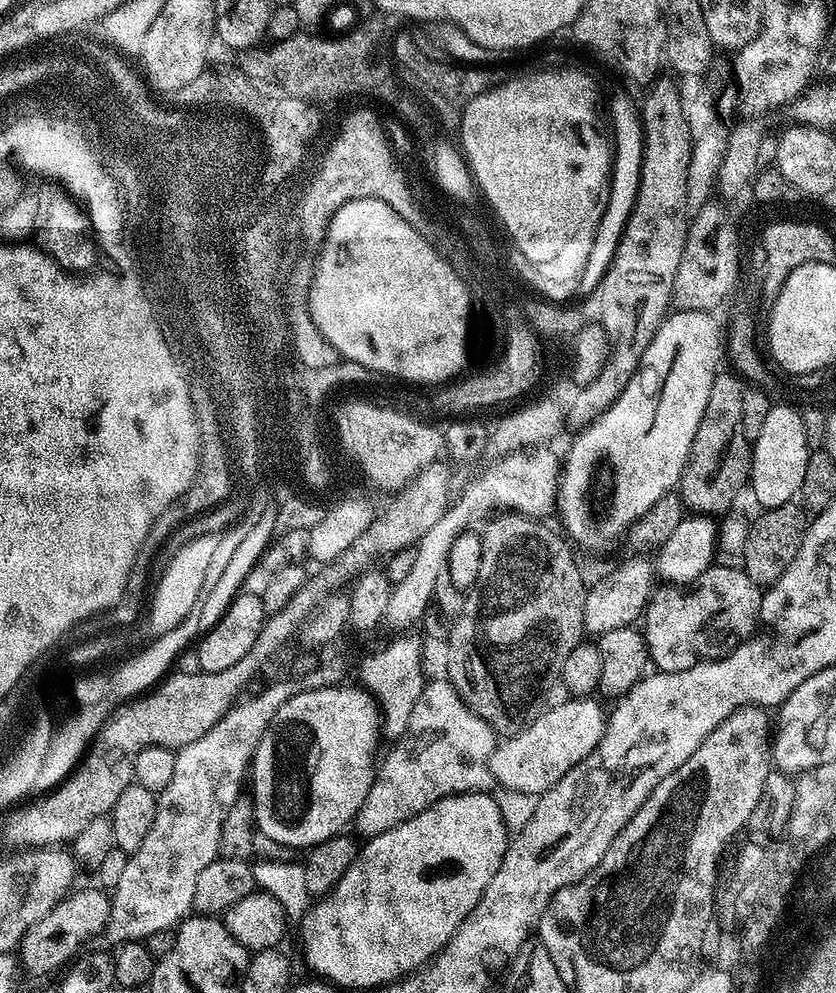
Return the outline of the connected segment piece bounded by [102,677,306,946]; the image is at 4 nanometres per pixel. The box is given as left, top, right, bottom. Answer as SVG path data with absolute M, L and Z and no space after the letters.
M290 677L272 683L254 698L243 699L232 708L196 742L177 749L173 777L157 797L154 826L136 852L128 857L125 872L118 880L118 886L110 896L111 914L102 933L108 945L115 946L124 941L145 941L150 934L160 930L173 929L185 919L195 907L193 902L197 890L198 876L220 853L221 832L230 809L239 801L242 782L246 780L251 767L252 756L258 742L273 720L275 714L286 702L298 693L304 692L304 682Z

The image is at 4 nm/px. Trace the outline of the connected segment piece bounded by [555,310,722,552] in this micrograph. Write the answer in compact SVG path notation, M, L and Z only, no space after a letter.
M679 310L665 316L663 322L660 323L660 329L654 334L650 346L646 346L646 354L642 354L642 362L638 366L638 370L632 375L630 382L622 390L620 397L599 416L585 423L578 431L581 432L573 438L572 445L568 448L568 453L563 453L562 471L559 475L559 488L556 494L555 507L558 509L558 513L560 512L561 522L564 523L565 529L563 528L563 531L567 533L571 543L577 549L585 548L588 552L614 551L616 543L627 532L629 535L633 531L634 526L654 506L654 502L658 502L658 498L662 498L666 493L673 491L679 485L684 467L688 465L688 455L690 454L690 446L694 442L694 434L698 434L698 422L702 422L702 414L706 410L706 398L710 398L710 386L714 382L718 369L721 367L722 324L719 324L715 320L716 318L711 312L682 312Z

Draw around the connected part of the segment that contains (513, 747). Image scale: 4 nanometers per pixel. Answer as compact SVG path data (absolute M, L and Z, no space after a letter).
M578 696L562 706L545 709L523 731L499 743L491 756L493 779L506 789L522 794L541 796L548 792L574 765L588 757L604 737L606 712L592 699Z

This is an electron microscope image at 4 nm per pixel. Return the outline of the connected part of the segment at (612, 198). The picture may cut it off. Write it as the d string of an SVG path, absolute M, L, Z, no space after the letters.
M626 92L616 93L610 100L610 120L612 122L613 166L612 178L608 190L608 202L604 214L601 216L595 234L592 250L580 272L578 292L587 296L592 293L598 282L605 276L613 260L621 235L624 233L626 222L629 220L634 202L637 200L638 186L641 182L641 162L644 153L643 120L640 119L639 105Z

